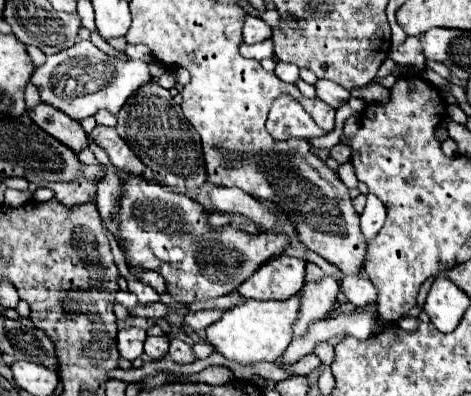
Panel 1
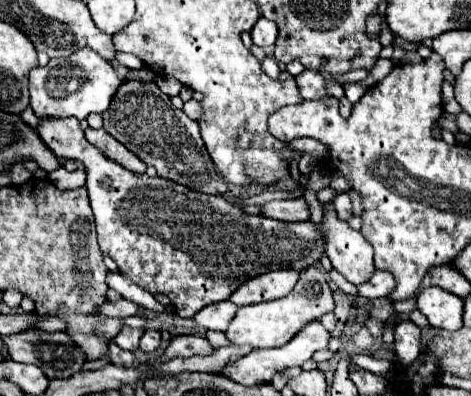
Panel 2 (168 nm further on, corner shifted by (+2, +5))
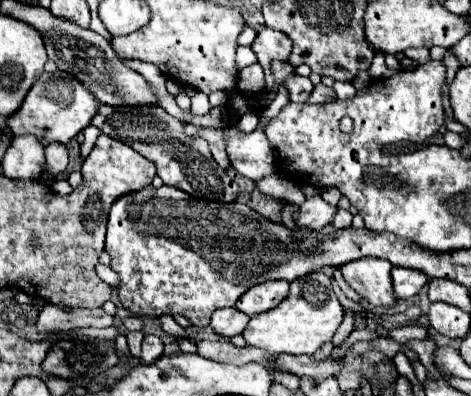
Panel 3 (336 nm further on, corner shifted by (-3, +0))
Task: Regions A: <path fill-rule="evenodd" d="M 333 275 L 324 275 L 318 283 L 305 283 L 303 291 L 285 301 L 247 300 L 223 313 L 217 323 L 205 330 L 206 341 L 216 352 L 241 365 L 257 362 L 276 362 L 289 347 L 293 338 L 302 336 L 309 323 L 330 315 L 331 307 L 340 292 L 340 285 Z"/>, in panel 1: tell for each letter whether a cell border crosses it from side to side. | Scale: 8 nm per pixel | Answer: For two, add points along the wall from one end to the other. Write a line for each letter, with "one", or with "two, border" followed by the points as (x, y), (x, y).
A: two, border (303, 291), (301, 293), (299, 315), (293, 325), (293, 337)

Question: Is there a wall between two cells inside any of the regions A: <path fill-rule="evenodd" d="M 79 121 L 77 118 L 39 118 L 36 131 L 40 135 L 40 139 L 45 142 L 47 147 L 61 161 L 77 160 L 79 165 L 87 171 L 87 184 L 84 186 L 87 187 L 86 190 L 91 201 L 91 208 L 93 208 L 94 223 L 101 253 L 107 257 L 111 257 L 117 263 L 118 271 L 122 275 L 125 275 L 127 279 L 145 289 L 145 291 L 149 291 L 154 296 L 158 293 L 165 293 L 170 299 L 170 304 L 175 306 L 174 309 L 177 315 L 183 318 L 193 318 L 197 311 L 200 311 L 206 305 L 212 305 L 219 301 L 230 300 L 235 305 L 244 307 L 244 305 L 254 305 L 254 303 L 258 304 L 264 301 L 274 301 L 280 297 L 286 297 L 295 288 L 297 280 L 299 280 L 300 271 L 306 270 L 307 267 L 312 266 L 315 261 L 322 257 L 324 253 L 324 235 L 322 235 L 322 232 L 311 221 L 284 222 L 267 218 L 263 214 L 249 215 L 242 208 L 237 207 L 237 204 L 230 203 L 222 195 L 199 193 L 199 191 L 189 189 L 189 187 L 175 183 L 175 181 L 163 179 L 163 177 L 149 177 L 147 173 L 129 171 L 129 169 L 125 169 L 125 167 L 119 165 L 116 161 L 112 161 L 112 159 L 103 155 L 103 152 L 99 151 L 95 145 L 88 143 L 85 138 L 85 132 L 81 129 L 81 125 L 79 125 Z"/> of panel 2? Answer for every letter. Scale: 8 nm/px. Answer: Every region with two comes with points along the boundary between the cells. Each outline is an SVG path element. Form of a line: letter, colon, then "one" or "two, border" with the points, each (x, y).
A: two, border (299, 271), (284, 267), (267, 270), (243, 282), (228, 297), (229, 299)

